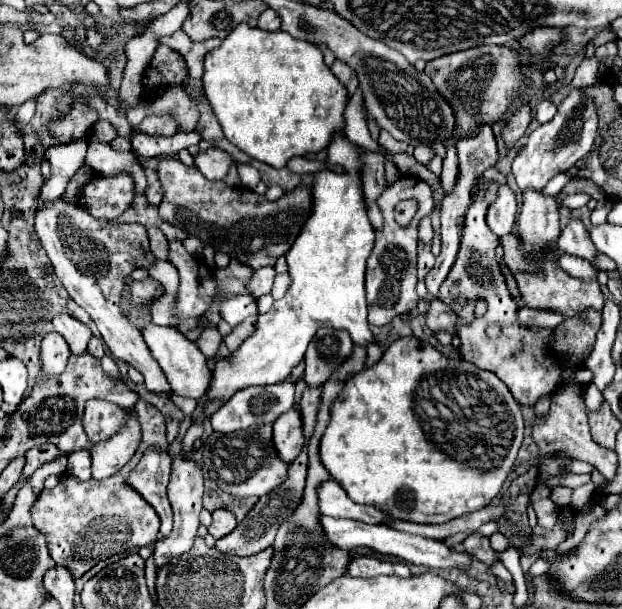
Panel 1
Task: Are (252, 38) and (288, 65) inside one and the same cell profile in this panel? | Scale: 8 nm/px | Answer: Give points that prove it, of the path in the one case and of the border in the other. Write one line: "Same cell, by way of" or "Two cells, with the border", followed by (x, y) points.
Same cell, by way of (267, 60)

